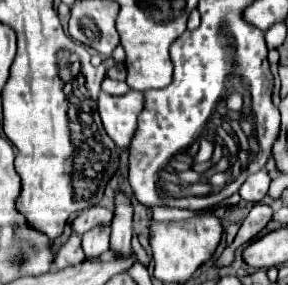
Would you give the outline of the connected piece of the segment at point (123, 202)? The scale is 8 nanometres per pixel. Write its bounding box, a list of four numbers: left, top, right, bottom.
[111,191,133,255]

